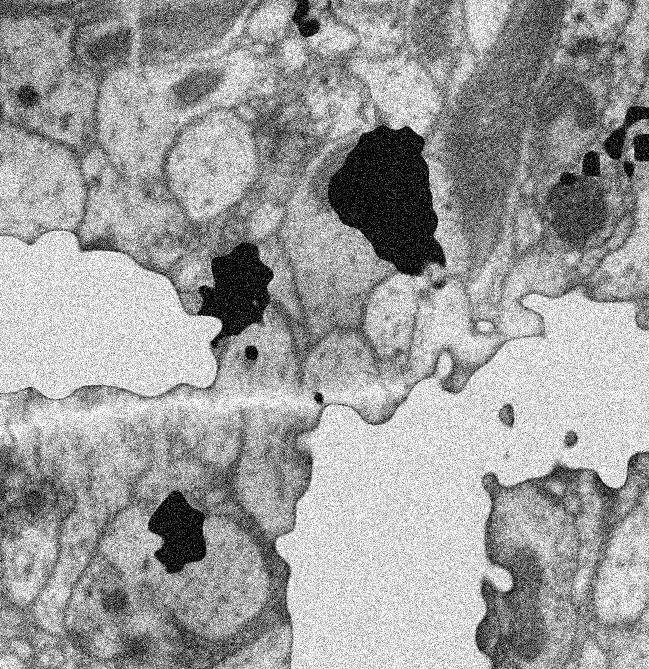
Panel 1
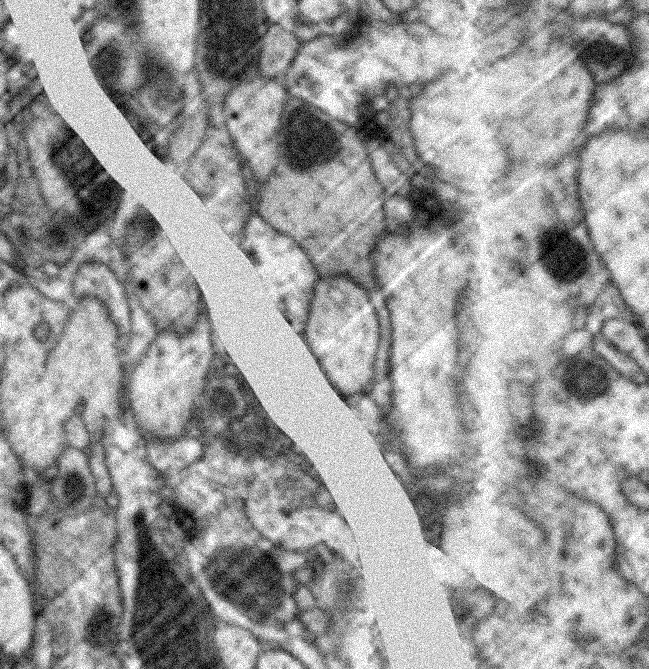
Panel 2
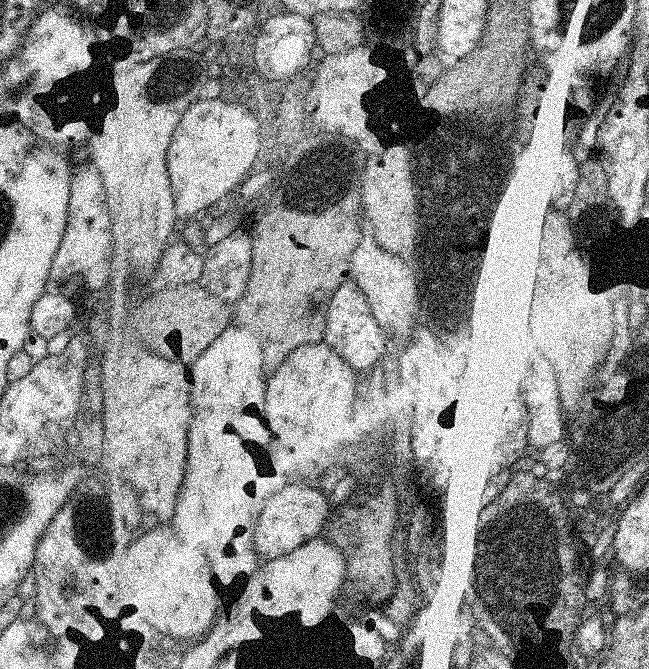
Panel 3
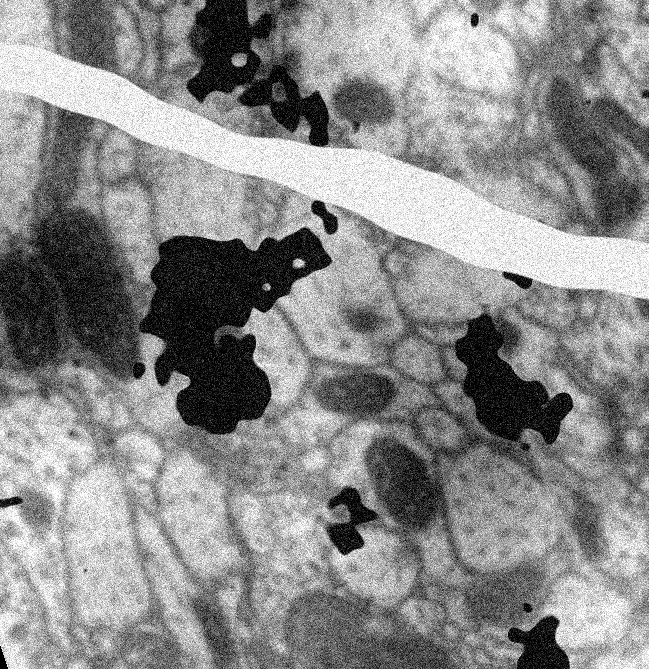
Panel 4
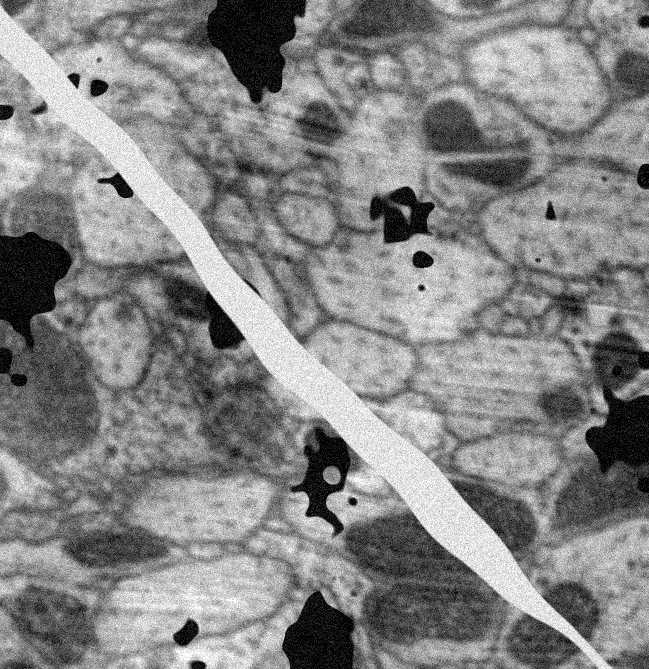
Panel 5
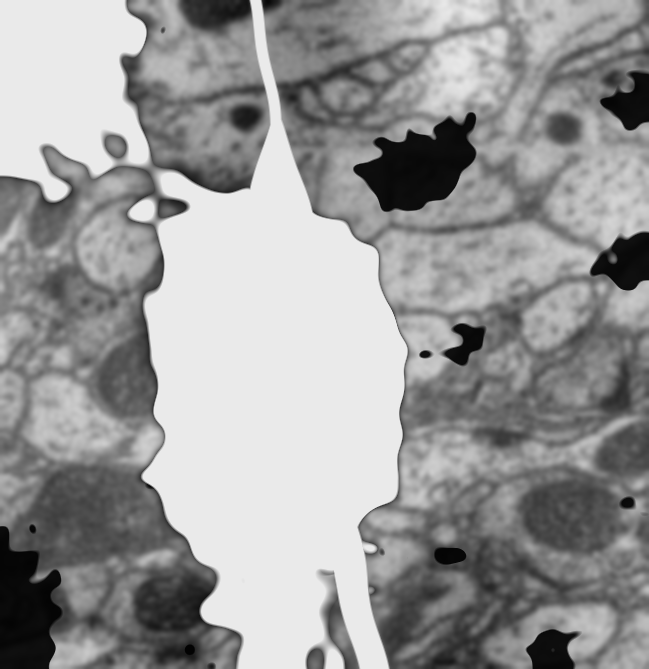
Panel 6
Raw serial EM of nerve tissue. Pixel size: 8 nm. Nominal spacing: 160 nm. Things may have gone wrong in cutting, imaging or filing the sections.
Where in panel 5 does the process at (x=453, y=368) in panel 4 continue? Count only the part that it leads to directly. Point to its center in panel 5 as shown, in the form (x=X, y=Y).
(x=313, y=183)

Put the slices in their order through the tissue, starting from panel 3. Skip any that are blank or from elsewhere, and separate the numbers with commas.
3, 6, 1, 2, 5, 4

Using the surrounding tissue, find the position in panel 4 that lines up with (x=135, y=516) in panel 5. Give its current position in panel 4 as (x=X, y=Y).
(x=210, y=544)

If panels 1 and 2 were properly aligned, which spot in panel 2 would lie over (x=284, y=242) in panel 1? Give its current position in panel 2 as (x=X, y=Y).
(x=392, y=214)

